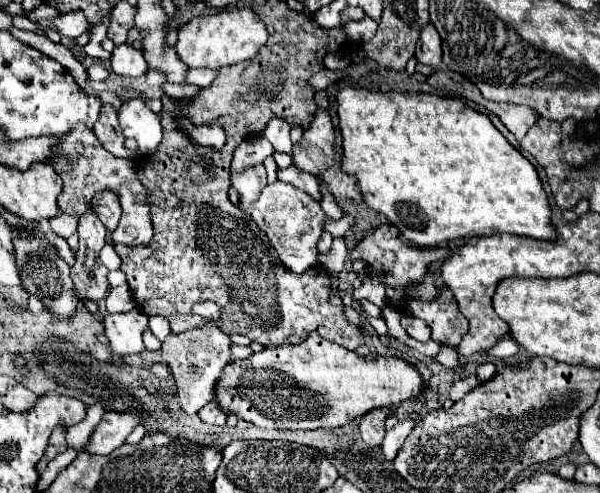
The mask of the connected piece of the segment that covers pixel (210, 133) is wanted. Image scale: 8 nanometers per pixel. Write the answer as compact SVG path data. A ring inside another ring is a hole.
M178 118L176 122L192 138L194 144L198 144L198 146L210 146L210 148L216 148L216 150L220 150L224 146L226 132L218 124L194 126L188 118Z

